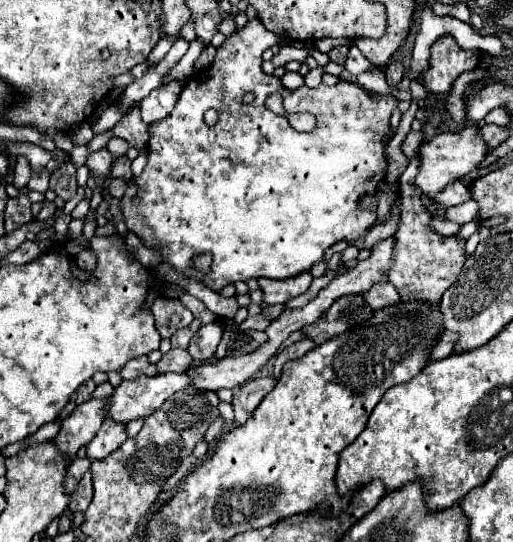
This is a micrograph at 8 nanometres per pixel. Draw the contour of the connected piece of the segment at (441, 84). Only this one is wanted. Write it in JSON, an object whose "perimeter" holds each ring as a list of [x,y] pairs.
{"perimeter":[[[448,34],[440,36],[430,52],[430,66],[422,72],[422,84],[434,94],[448,94],[462,72],[478,68],[480,54],[476,50],[462,50]]]}

